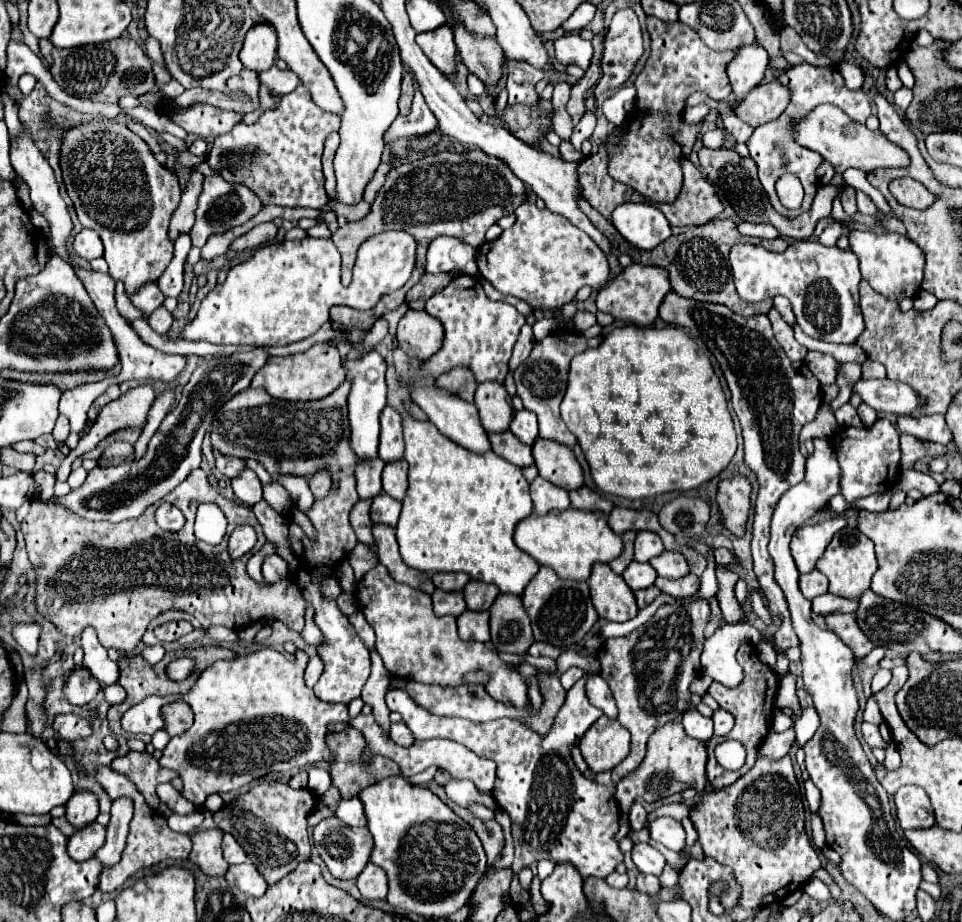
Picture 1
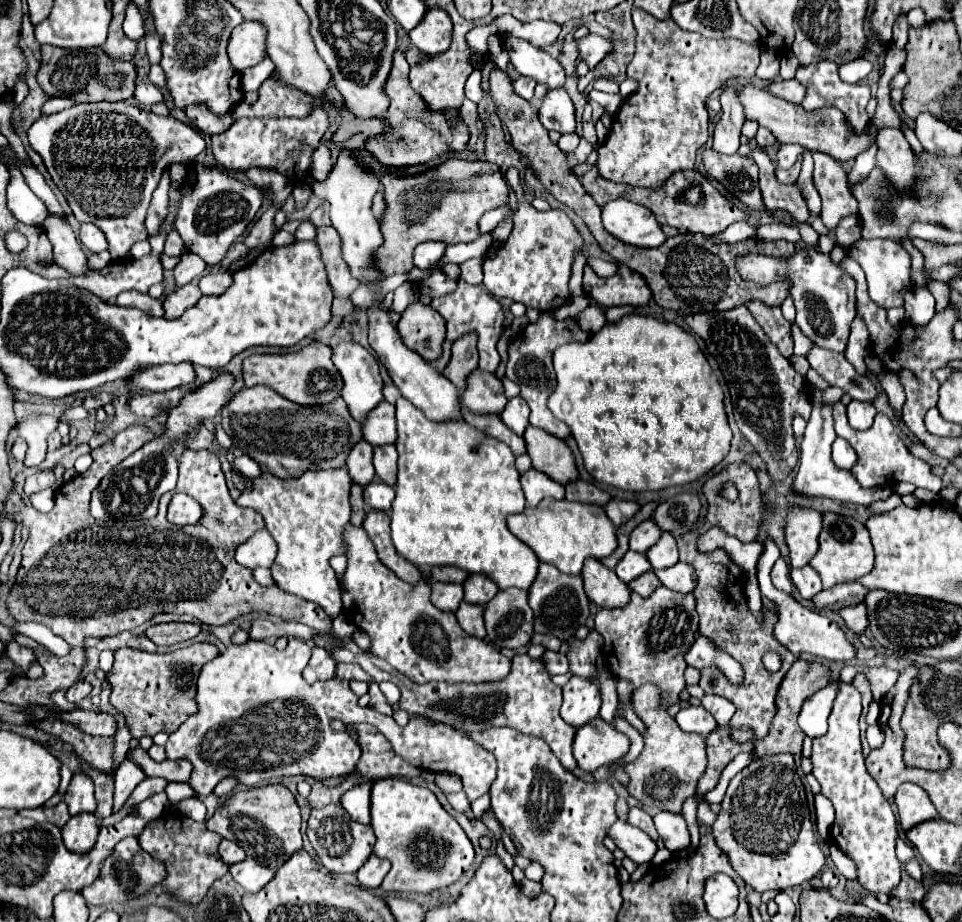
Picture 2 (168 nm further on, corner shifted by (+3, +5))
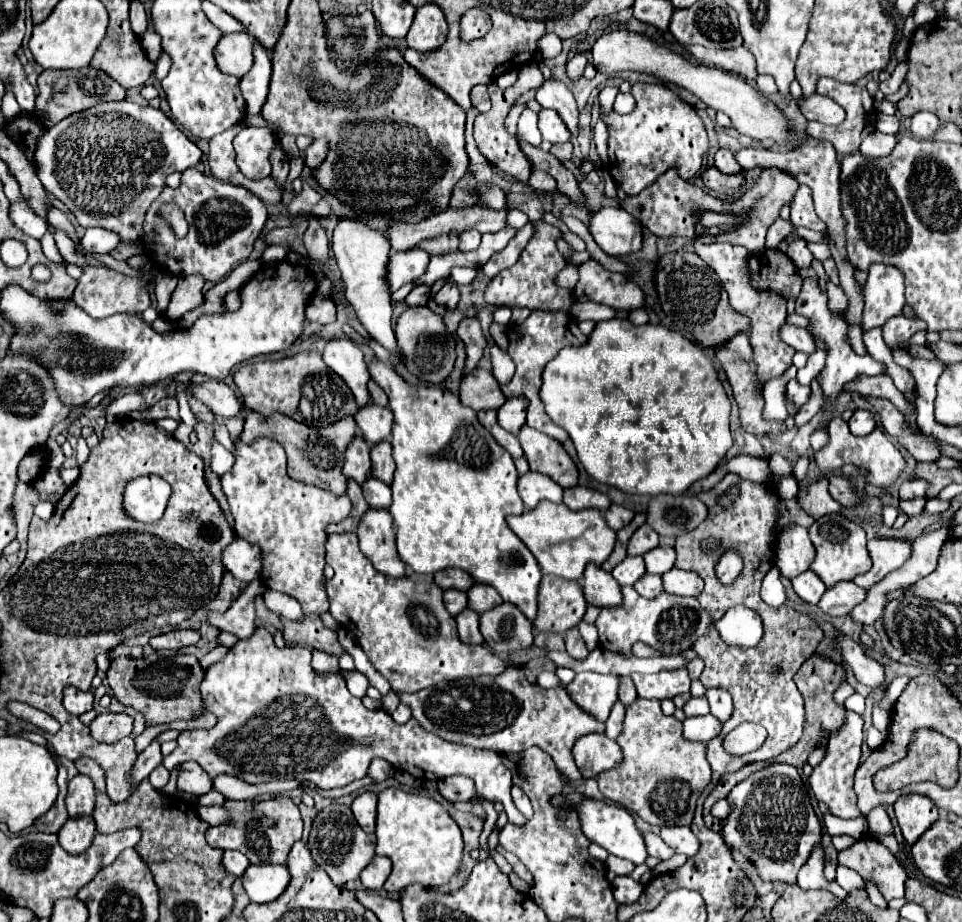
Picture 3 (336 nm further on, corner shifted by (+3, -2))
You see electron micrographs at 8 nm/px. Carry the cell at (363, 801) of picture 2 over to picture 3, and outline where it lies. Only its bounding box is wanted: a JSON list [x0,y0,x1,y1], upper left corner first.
[352,793,378,833]

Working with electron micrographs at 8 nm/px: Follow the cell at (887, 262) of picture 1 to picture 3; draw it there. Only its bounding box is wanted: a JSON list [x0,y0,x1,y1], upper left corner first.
[864,263,904,331]

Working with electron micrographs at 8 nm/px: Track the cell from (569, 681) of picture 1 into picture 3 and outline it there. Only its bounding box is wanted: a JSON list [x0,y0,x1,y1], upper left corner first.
[536,671,560,689]

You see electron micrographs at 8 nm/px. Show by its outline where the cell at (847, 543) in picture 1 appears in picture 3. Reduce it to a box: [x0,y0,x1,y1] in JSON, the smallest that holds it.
[808,513,872,587]

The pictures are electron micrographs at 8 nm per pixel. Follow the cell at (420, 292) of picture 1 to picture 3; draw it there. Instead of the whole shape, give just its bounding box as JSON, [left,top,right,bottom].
[436,283,460,309]

